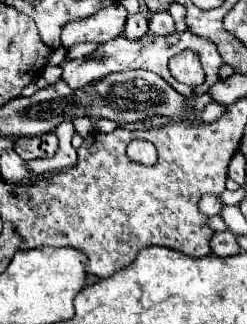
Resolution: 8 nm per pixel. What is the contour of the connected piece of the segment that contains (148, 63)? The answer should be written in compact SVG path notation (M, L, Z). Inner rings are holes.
M147 32L147 34L145 34L141 40L137 40L137 42L131 42L131 40L127 40L127 38L121 34L119 38L101 44L99 50L95 52L95 56L65 62L61 80L67 82L67 86L71 86L71 88L77 90L79 86L87 86L87 84L91 84L91 82L95 82L95 80L111 74L111 72L149 70L149 72L159 74L169 86L173 86L173 88L175 88L179 94L183 94L187 100L195 100L197 96L205 94L215 82L219 82L217 70L219 70L221 64L223 64L223 60L221 60L217 48L213 46L213 42L211 42L211 40L203 40L203 38L195 36L195 34L183 36L183 32L175 32L175 34L171 34L171 36L157 36L157 34L153 34L153 32ZM183 50L193 50L193 52L199 56L201 66L203 66L203 70L205 70L205 82L203 82L201 86L185 86L185 84L177 82L177 80L171 76L171 72L169 72L169 68L167 68L167 62L169 62L169 58L173 58L177 52L183 52Z

